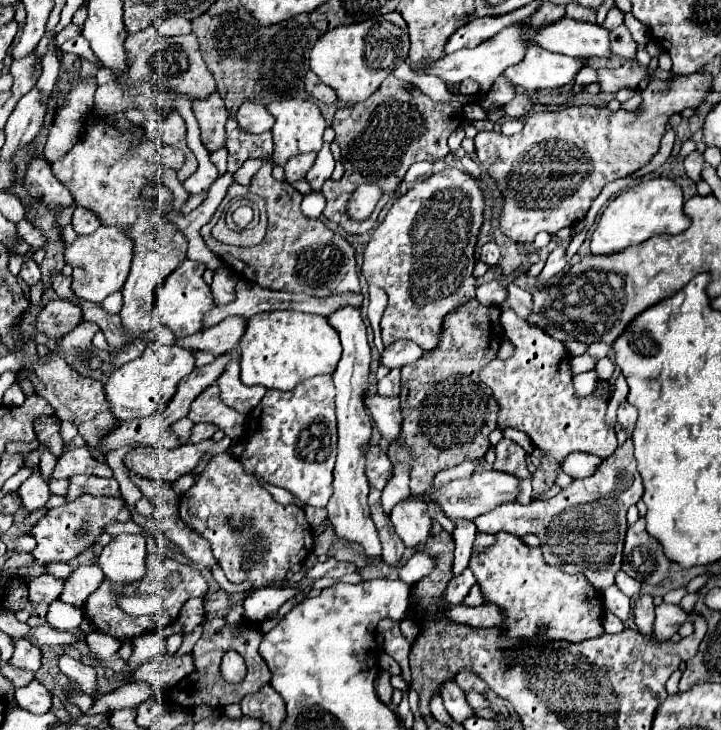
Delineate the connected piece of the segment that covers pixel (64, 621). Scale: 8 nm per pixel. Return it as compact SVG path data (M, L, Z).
M55 600L49 604L49 612L47 612L47 622L61 632L71 632L77 630L79 624L83 620L83 614L79 608L63 604L61 600Z

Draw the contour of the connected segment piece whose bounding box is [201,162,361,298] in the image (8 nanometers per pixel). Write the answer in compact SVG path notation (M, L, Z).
M265 162L251 178L251 184L247 188L233 184L227 196L223 198L223 204L217 208L217 214L221 214L223 206L241 194L261 196L267 204L267 218L269 218L269 228L265 238L251 248L235 248L235 246L221 244L211 238L211 228L217 222L217 216L213 216L213 220L201 228L201 236L207 248L213 254L217 254L241 278L247 278L249 282L255 282L269 290L307 292L311 296L321 296L321 298L331 294L341 294L341 292L361 294L353 246L341 234L335 234L335 232L331 234L331 230L319 218L303 216L301 212L303 196L289 182L277 182L271 176L271 168L273 164Z

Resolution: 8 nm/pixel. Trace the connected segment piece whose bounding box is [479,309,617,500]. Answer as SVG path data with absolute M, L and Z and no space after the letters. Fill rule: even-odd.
M511 309L501 313L501 325L505 338L515 346L515 352L509 360L493 360L485 364L479 372L479 380L493 392L499 404L497 428L517 428L525 432L533 446L543 452L541 464L533 476L531 494L531 500L539 500L555 486L557 468L571 452L589 452L609 458L617 448L615 430L605 422L609 384L601 382L589 396L577 396L573 390L571 356L562 342L529 326Z

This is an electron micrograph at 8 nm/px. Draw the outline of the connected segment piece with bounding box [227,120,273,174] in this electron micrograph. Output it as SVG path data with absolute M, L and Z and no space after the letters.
M235 120L227 122L227 150L229 150L229 166L227 172L235 172L247 158L267 158L271 156L271 132L249 134L239 130Z

